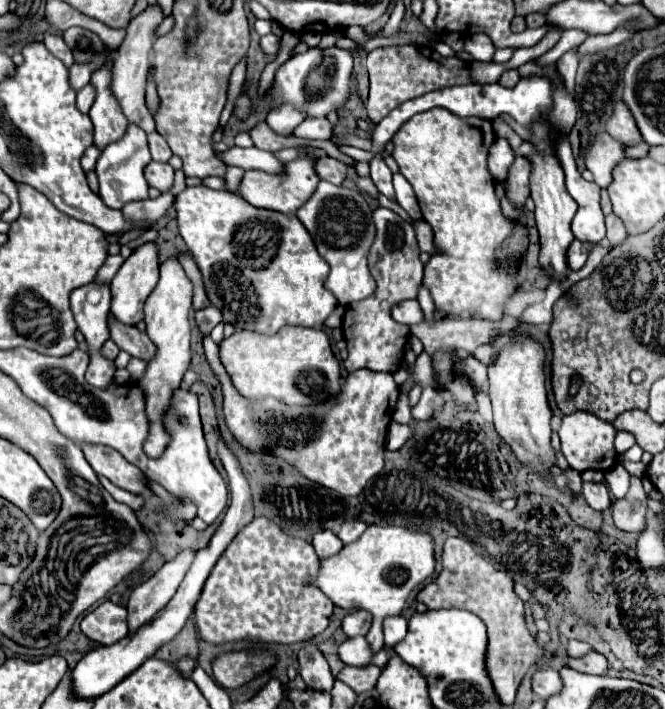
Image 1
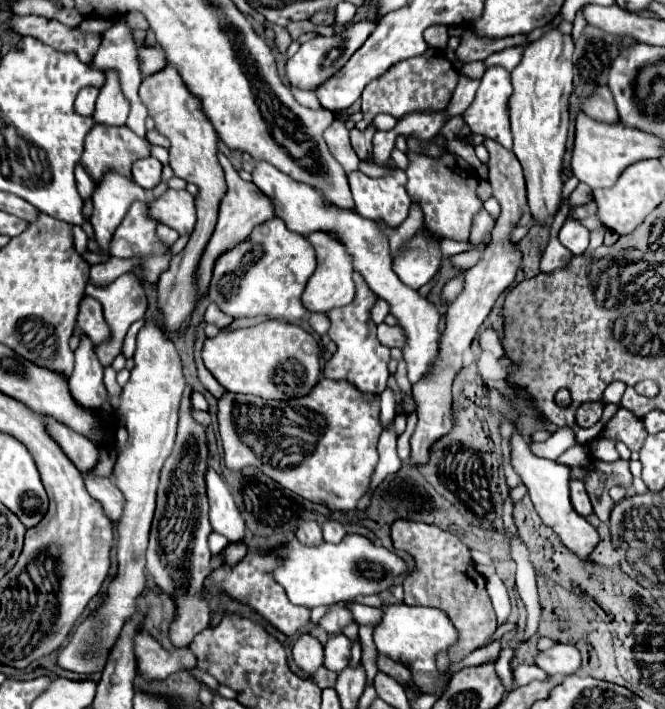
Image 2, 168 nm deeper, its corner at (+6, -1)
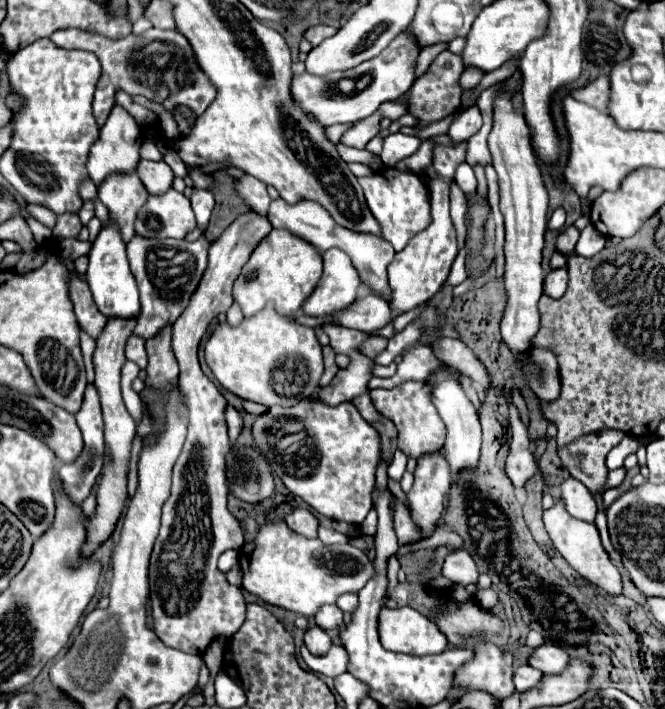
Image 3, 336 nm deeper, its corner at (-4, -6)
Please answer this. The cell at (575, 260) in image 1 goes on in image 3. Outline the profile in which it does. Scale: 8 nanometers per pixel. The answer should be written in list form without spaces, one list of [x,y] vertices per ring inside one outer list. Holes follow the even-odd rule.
[[[566,268],[552,270],[544,280],[544,294],[550,298],[560,298],[568,288],[568,272]]]

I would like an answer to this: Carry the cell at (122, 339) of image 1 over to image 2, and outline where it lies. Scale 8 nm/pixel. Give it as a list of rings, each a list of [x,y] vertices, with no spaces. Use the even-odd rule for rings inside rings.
[[[88,295],[80,301],[78,327],[92,339],[94,345],[110,341],[110,327],[106,327],[106,321],[102,317],[102,307],[96,299]]]

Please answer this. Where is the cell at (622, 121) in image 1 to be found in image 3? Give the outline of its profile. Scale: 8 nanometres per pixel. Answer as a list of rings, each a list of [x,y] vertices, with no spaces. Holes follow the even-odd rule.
[[[598,74],[586,86],[570,92],[572,98],[586,102],[586,104],[598,108],[600,112],[608,112],[608,94],[610,94],[610,84],[608,84],[608,76],[604,76],[604,74]]]

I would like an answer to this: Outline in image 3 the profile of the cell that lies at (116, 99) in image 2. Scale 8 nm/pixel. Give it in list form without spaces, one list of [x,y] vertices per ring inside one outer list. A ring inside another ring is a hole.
[[[116,106],[104,128],[100,130],[100,138],[92,144],[92,150],[90,150],[90,158],[88,158],[88,174],[92,178],[92,182],[96,186],[100,186],[110,174],[128,174],[128,172],[134,172],[134,168],[138,166],[138,150],[142,146],[142,132],[136,124],[136,120],[122,108],[122,106]]]

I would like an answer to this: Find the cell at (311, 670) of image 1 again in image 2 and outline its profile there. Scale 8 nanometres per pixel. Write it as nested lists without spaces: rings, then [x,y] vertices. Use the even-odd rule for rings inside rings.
[[[304,633],[298,637],[298,641],[292,647],[292,657],[294,663],[308,673],[310,677],[322,667],[322,659],[324,659],[324,649],[318,643],[316,637],[312,637],[310,633]]]

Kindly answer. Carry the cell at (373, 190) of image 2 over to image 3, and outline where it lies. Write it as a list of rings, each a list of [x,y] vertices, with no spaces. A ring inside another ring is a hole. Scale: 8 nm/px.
[[[382,168],[372,176],[358,178],[358,182],[364,190],[370,212],[382,226],[384,240],[388,240],[396,252],[400,252],[412,236],[416,236],[432,222],[426,186],[420,184],[420,178],[416,178],[412,172],[402,172],[398,168]]]

